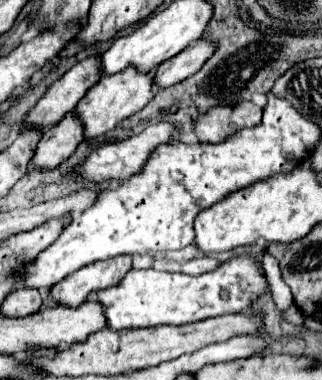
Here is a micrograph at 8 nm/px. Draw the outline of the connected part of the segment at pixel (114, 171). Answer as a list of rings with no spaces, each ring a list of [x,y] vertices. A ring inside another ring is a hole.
[[[158,122],[152,124],[148,128],[144,128],[144,132],[140,132],[138,136],[132,136],[128,140],[122,142],[108,142],[102,144],[100,148],[96,148],[82,164],[80,170],[76,170],[76,176],[88,178],[92,182],[104,182],[104,180],[128,180],[128,176],[134,176],[136,172],[140,172],[140,168],[144,168],[144,164],[148,162],[148,156],[160,146],[160,144],[170,144],[174,138],[176,126],[170,122]]]

